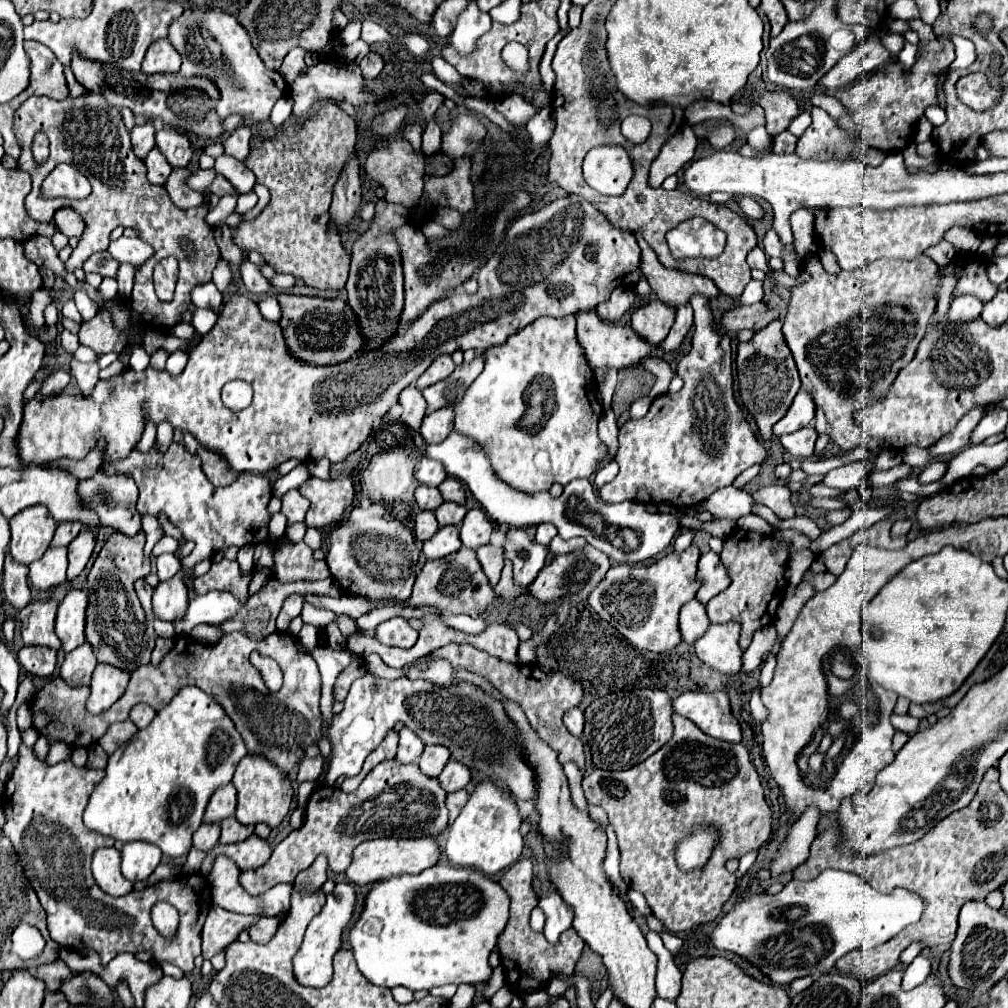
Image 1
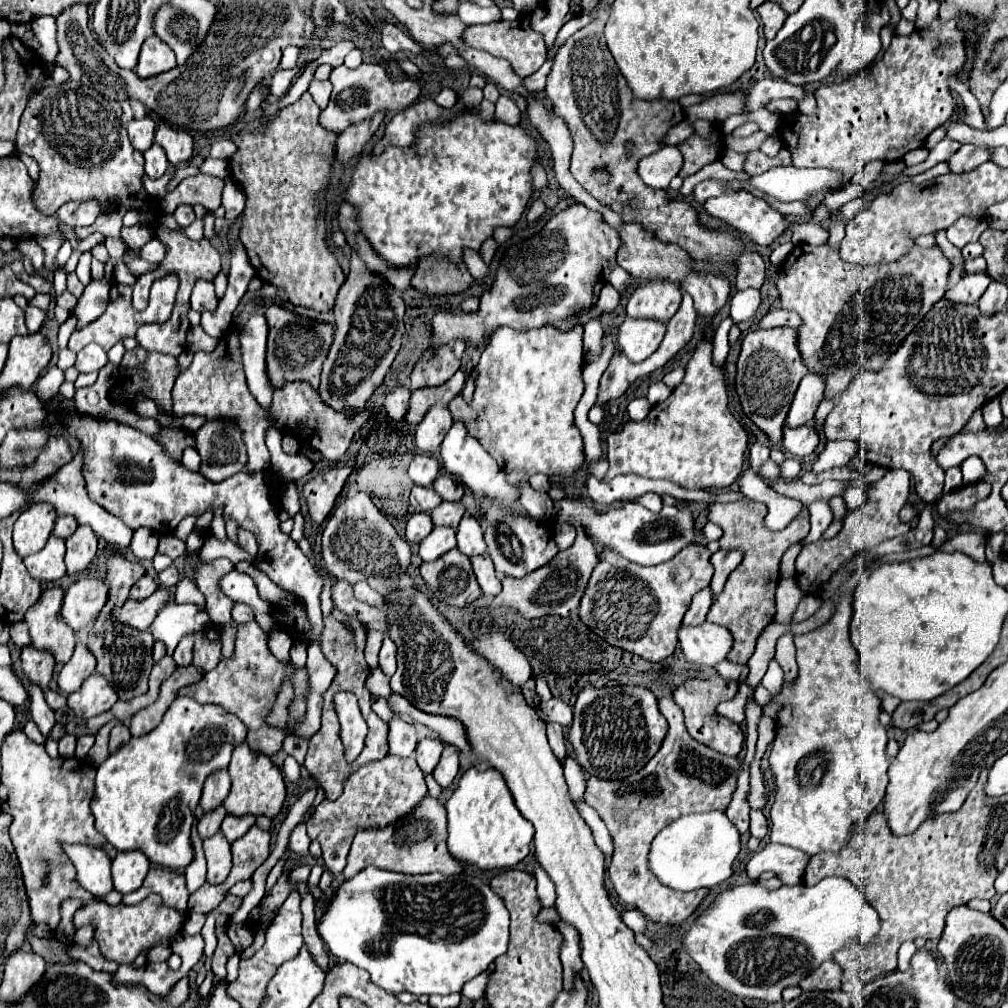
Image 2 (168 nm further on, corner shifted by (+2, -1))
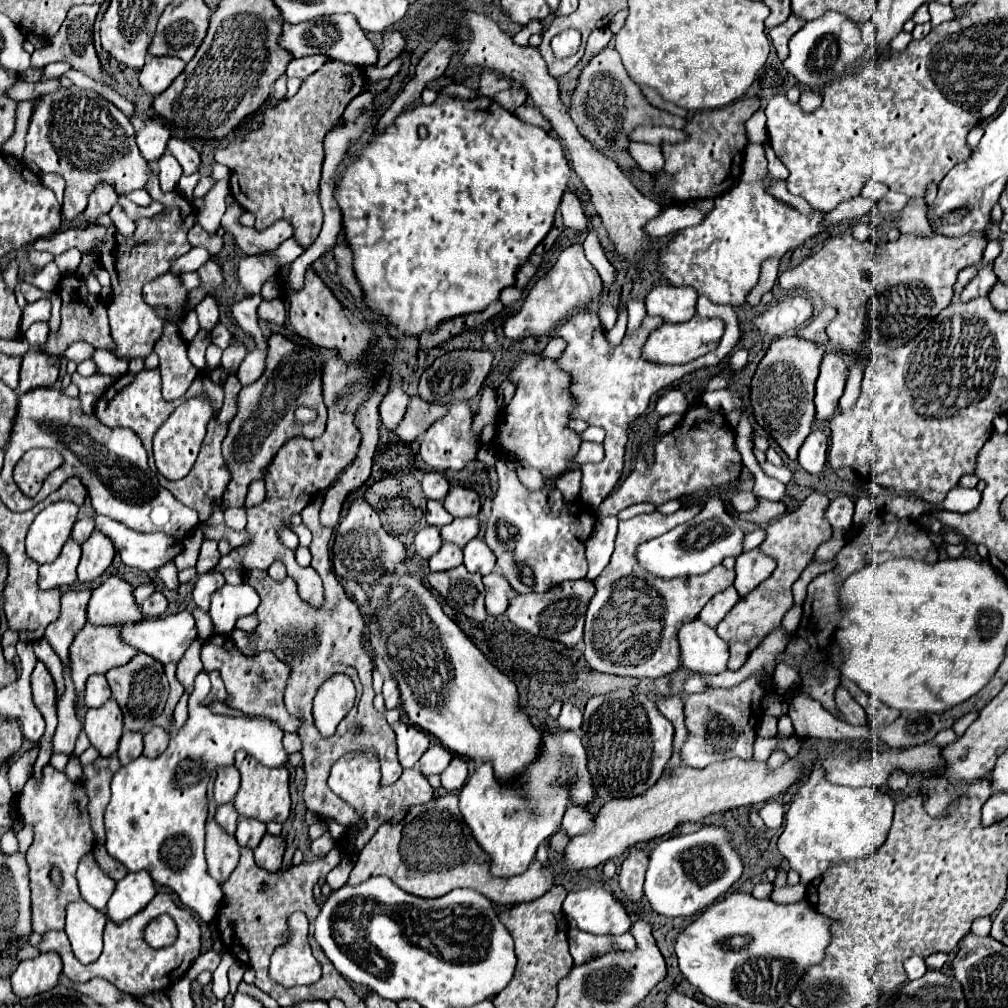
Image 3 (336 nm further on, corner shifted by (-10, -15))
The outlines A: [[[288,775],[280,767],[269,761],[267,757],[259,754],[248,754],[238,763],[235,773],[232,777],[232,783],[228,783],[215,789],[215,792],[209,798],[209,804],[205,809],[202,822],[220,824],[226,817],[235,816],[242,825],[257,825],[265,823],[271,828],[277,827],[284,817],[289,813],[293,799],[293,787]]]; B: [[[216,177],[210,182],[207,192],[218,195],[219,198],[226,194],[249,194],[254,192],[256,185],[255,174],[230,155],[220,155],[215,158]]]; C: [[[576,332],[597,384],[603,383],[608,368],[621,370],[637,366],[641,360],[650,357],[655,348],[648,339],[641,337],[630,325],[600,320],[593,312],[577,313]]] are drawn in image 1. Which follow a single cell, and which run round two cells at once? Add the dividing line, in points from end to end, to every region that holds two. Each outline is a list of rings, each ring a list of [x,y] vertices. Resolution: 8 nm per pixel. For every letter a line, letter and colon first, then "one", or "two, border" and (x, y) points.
A: two, border (232, 783), (236, 801), (234, 815)
B: two, border (216, 174), (222, 174), (232, 184), (236, 192)
C: one

